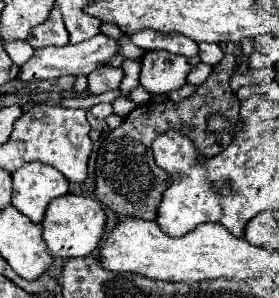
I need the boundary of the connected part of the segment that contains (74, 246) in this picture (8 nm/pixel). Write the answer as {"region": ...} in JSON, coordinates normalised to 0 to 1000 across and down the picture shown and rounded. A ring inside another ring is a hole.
{"region":[[[226,651],[211,664],[190,664],[168,691],[161,732],[154,732],[154,805],[168,819],[168,839],[183,859],[211,866],[269,866],[269,859],[312,859],[326,852],[376,772],[376,711],[362,685],[312,658],[269,658],[269,651]]]}

